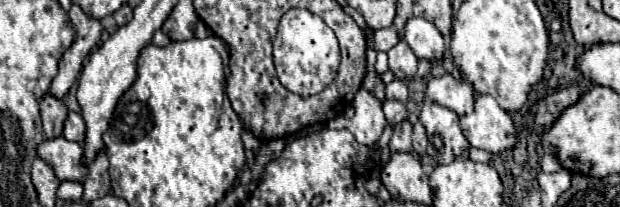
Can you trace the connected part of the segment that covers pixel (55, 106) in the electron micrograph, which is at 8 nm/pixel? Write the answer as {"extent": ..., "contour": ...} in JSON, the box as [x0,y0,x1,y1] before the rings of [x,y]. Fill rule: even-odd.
{"extent":[40,95,68,139],"contour":[[[44,95],[42,103],[40,103],[40,115],[42,115],[42,123],[44,123],[44,135],[48,139],[60,137],[62,135],[62,123],[68,115],[64,101],[58,97],[52,97],[52,95]]]}

